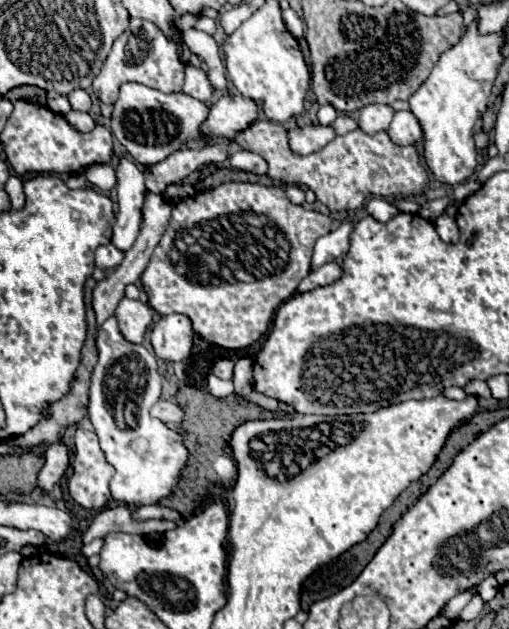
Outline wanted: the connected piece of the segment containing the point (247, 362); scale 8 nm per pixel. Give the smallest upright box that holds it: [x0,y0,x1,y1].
[234,358,278,410]

